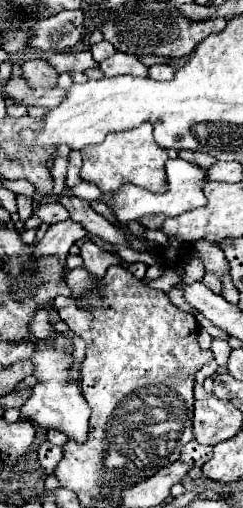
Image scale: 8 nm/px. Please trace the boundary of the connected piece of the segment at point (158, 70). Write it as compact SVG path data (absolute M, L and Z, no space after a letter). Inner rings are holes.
M151 65L149 67L149 77L151 79L171 79L175 75L177 67L175 65Z

